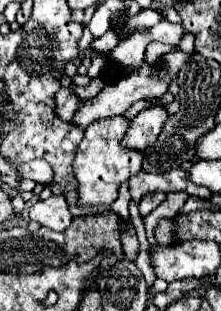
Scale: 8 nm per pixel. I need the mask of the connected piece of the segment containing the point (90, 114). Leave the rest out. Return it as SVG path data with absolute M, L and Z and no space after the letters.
M144 64L140 70L122 76L116 84L106 84L98 96L84 100L76 110L72 124L86 128L96 120L126 112L136 100L142 100L146 96L160 98L166 90L168 86L164 86L164 76L156 76L152 68Z

